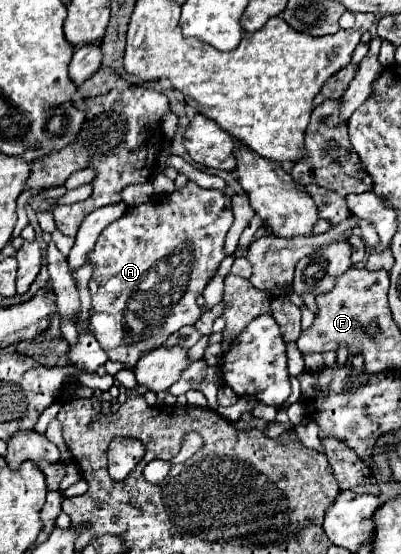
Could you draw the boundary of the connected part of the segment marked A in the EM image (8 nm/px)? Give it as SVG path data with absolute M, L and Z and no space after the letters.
M186 183L170 195L156 195L148 203L126 209L124 217L104 229L90 253L94 273L90 279L92 307L88 329L108 353L110 361L118 361L132 369L142 355L160 347L174 331L196 323L200 317L196 297L202 295L210 277L224 259L224 237L232 221L230 199L222 191Z

